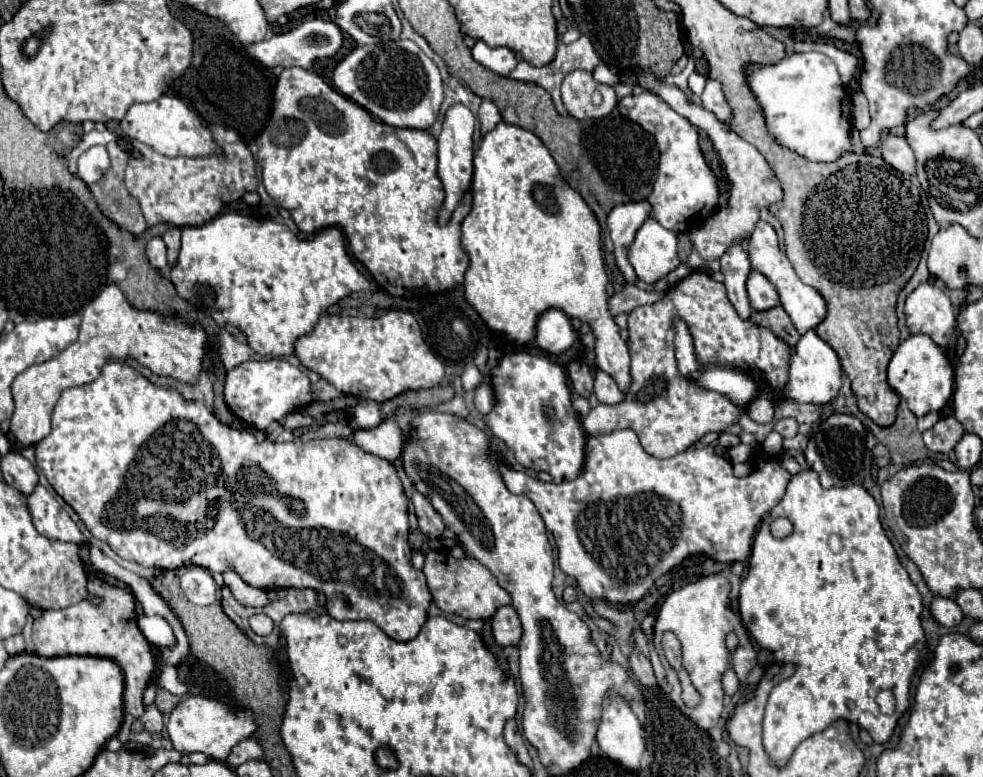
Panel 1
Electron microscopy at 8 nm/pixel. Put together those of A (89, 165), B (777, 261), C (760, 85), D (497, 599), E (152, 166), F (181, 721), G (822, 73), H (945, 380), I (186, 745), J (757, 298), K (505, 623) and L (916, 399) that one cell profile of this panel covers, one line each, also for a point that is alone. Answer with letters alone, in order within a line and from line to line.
A
B
C G
D
E
F I
H L
J
K

